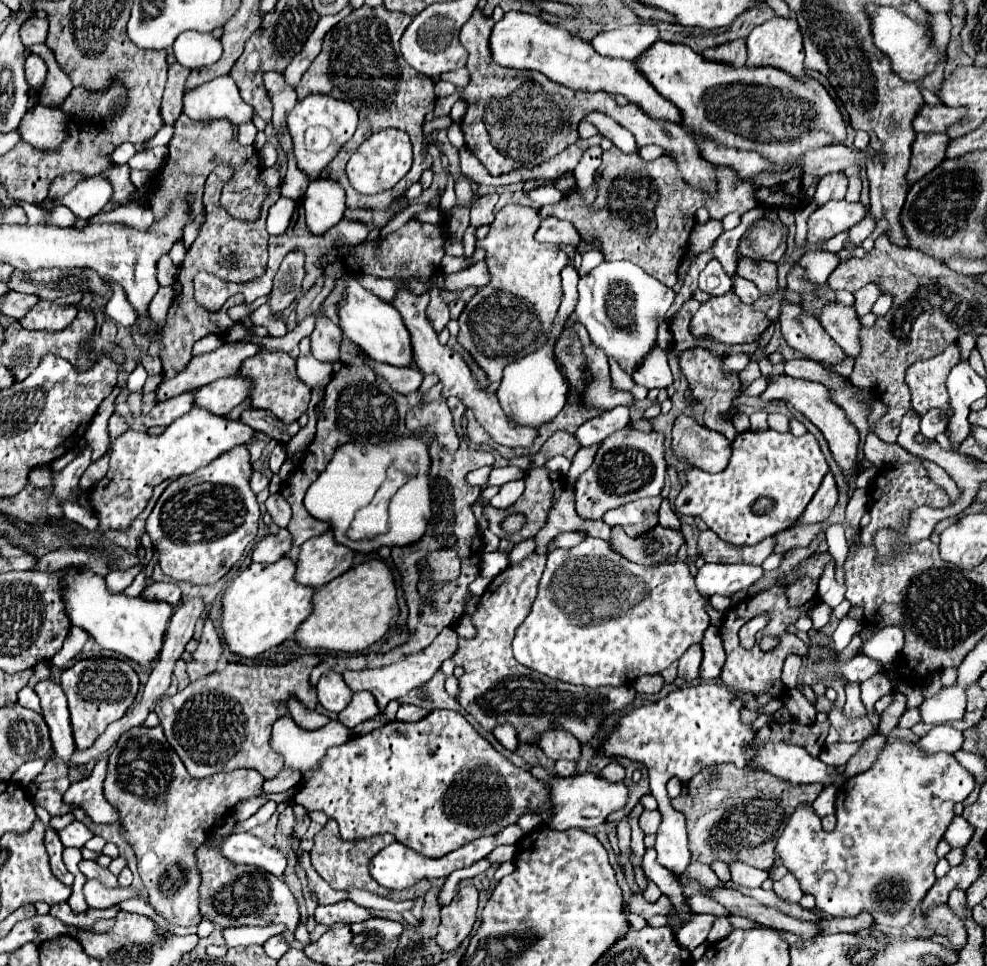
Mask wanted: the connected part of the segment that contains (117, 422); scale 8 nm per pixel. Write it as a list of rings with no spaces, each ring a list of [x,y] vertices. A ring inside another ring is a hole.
[[[113,414],[113,416],[109,418],[109,434],[111,434],[111,440],[115,440],[117,436],[121,436],[121,434],[127,432],[127,430],[129,430],[129,426],[127,426],[127,420],[125,420],[123,416]]]

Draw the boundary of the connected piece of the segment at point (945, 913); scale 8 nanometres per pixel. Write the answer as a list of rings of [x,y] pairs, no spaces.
[[[935,906],[931,908],[931,914],[925,916],[929,928],[935,934],[943,934],[949,938],[951,944],[963,948],[967,942],[967,930],[963,926],[963,922],[951,912],[949,906]]]

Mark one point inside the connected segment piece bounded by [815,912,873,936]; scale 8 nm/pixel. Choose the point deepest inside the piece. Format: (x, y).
(863, 920)

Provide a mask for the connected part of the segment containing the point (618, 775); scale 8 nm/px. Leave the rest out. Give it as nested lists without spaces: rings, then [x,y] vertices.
[[[611,762],[609,766],[605,766],[601,772],[599,772],[601,778],[607,778],[607,782],[621,782],[625,778],[625,768],[617,762]]]

